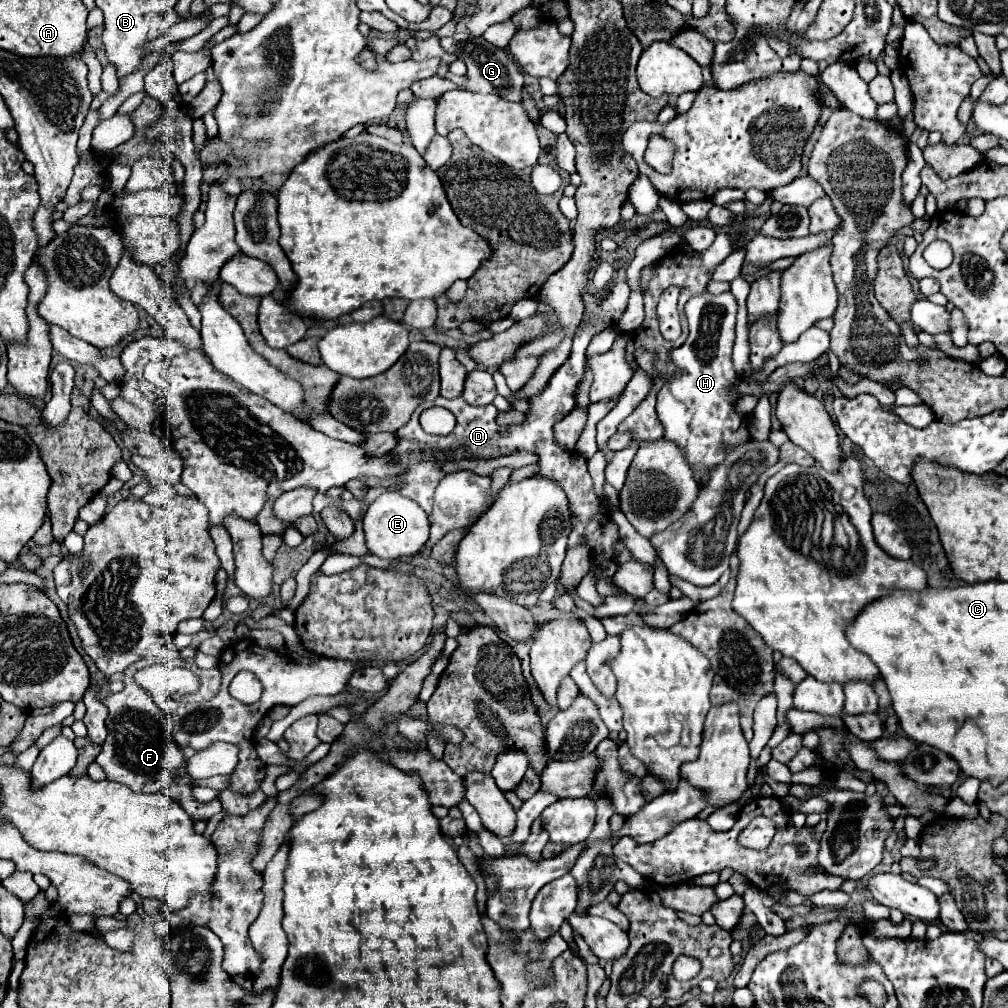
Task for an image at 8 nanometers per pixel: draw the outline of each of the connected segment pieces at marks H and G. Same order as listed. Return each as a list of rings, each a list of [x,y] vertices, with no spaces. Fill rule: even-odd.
[[[702,292],[688,300],[686,316],[690,334],[680,348],[670,350],[670,362],[674,364],[676,374],[660,388],[656,402],[658,418],[664,424],[664,438],[680,446],[694,470],[696,482],[700,484],[708,482],[716,466],[726,460],[726,448],[736,448],[750,440],[750,420],[740,418],[732,410],[738,396],[730,390],[730,386],[738,380],[730,362],[738,302],[732,292],[724,292],[720,294],[720,308],[714,308],[716,304],[718,296],[710,292]],[[696,302],[700,302],[700,306],[696,306]]]
[[[458,28],[458,32],[454,36],[440,38],[440,46],[448,54],[454,54],[462,62],[466,62],[466,66],[468,66],[466,76],[470,78],[470,82],[464,86],[464,90],[482,92],[482,94],[492,94],[494,92],[494,94],[498,94],[498,96],[502,96],[506,100],[512,100],[512,102],[520,102],[522,100],[522,96],[520,96],[522,84],[524,84],[522,70],[518,68],[518,64],[514,60],[510,60],[510,56],[504,50],[492,46],[482,36],[480,38],[472,36],[468,28]]]

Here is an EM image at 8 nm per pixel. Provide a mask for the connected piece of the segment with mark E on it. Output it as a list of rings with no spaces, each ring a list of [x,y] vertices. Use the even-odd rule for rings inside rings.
[[[388,490],[382,496],[378,496],[376,502],[366,510],[362,522],[364,522],[364,536],[366,536],[368,552],[380,558],[388,558],[388,560],[418,552],[428,540],[428,532],[430,532],[428,514],[420,508],[420,504],[408,500],[406,496],[400,496],[394,490]]]

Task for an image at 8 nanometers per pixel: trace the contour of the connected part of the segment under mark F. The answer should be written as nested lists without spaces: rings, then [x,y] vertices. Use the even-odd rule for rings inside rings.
[[[138,660],[136,664],[128,666],[124,670],[124,684],[126,688],[118,694],[110,694],[104,704],[108,706],[110,714],[106,718],[106,728],[108,728],[108,738],[102,746],[102,752],[98,754],[96,762],[104,768],[108,780],[114,782],[122,782],[128,788],[132,788],[134,792],[144,792],[144,794],[152,794],[152,792],[166,792],[170,798],[178,800],[180,806],[188,812],[188,816],[198,818],[198,820],[208,820],[210,816],[222,812],[222,804],[218,798],[214,798],[212,802],[198,802],[192,798],[192,778],[186,772],[186,760],[178,748],[178,744],[172,738],[172,732],[168,728],[168,718],[166,714],[154,704],[152,696],[140,688],[134,680],[134,674],[140,668],[146,668],[154,664],[154,660]],[[172,782],[180,782],[182,784],[174,784],[174,788],[170,786]]]

